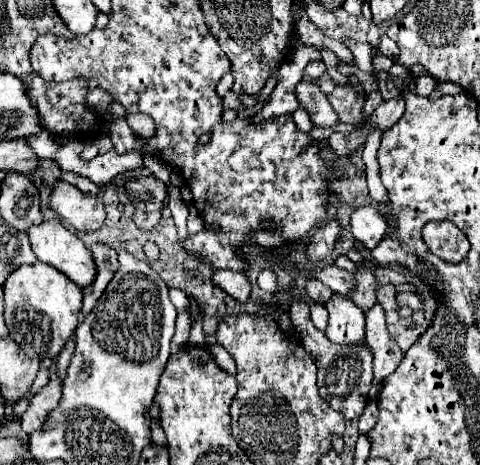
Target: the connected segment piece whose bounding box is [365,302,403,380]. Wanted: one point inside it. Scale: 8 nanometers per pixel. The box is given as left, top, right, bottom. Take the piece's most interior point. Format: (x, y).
(386, 354)

